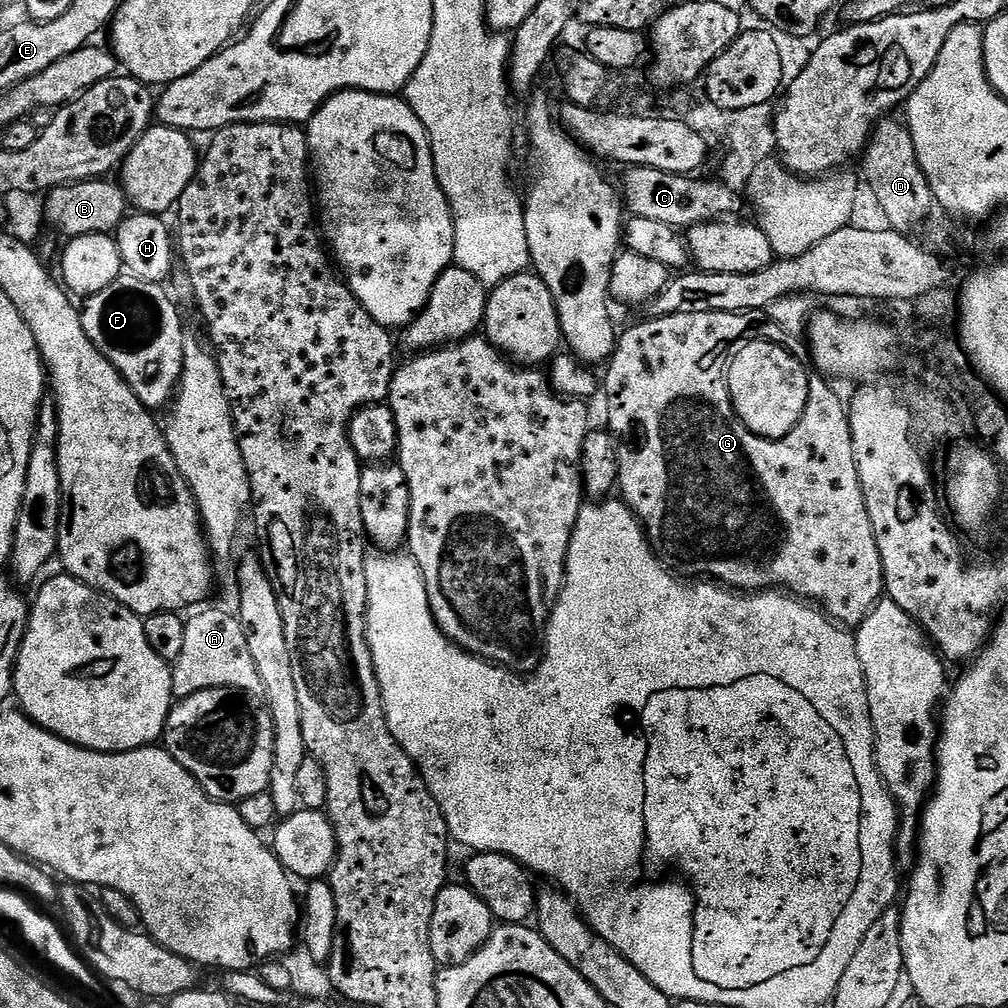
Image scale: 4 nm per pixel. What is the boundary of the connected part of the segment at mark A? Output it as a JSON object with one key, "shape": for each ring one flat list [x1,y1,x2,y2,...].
{"shape":[[208,608,197,616,187,617,186,643,171,669,172,694,177,701,211,688,230,688,256,702,264,698,262,677,258,675,254,657,246,647,246,634,242,634,239,619,220,608]]}

